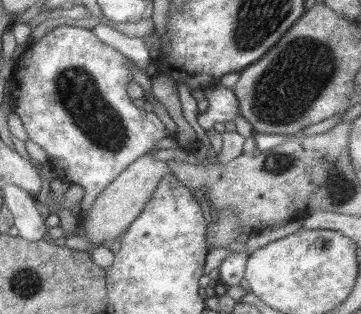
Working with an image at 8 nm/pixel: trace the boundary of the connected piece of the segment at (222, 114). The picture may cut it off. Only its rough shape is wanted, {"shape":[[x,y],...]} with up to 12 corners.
{"shape":[[220,81],[203,90],[209,104],[197,122],[205,131],[240,114],[236,94]]}

